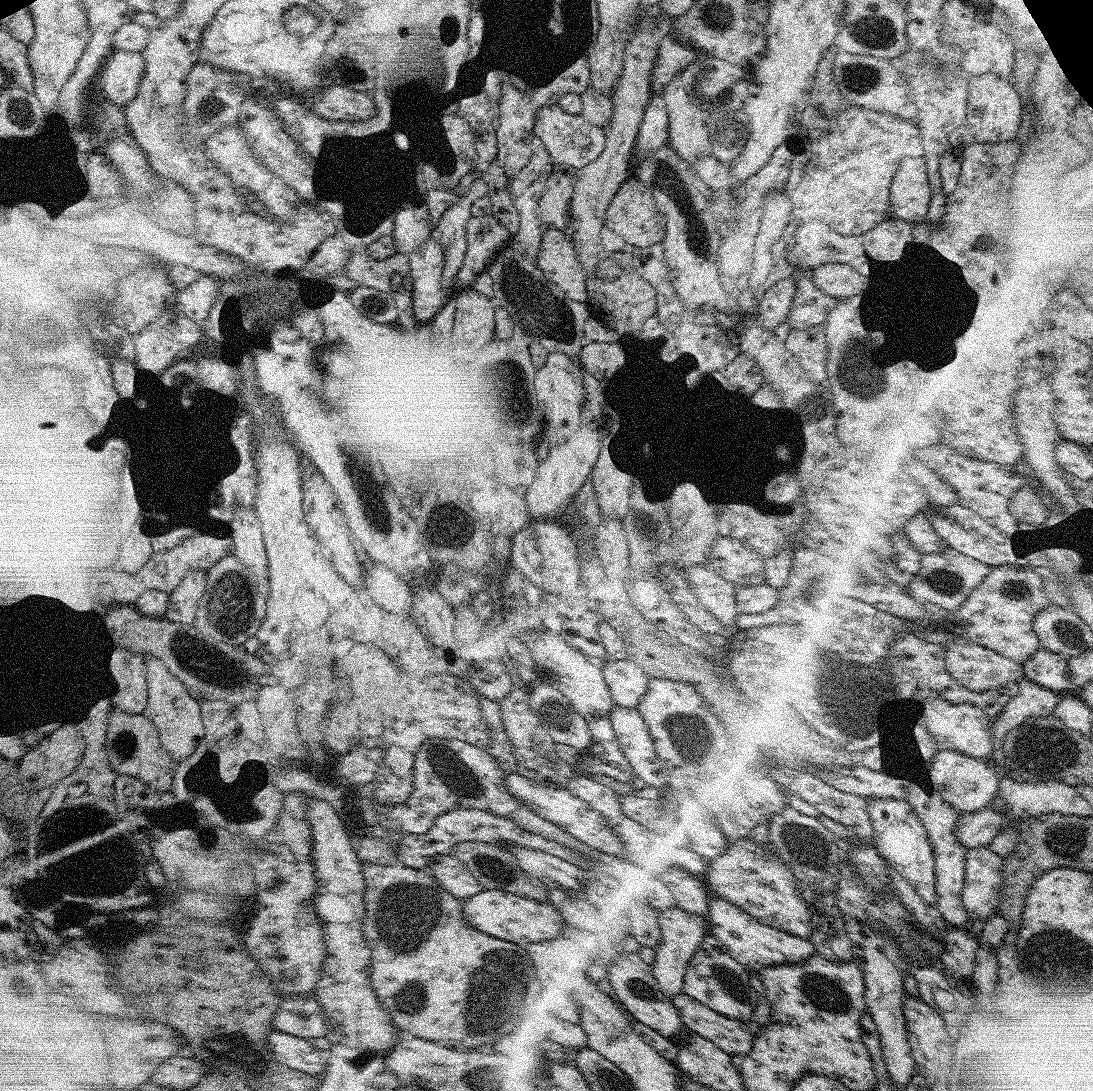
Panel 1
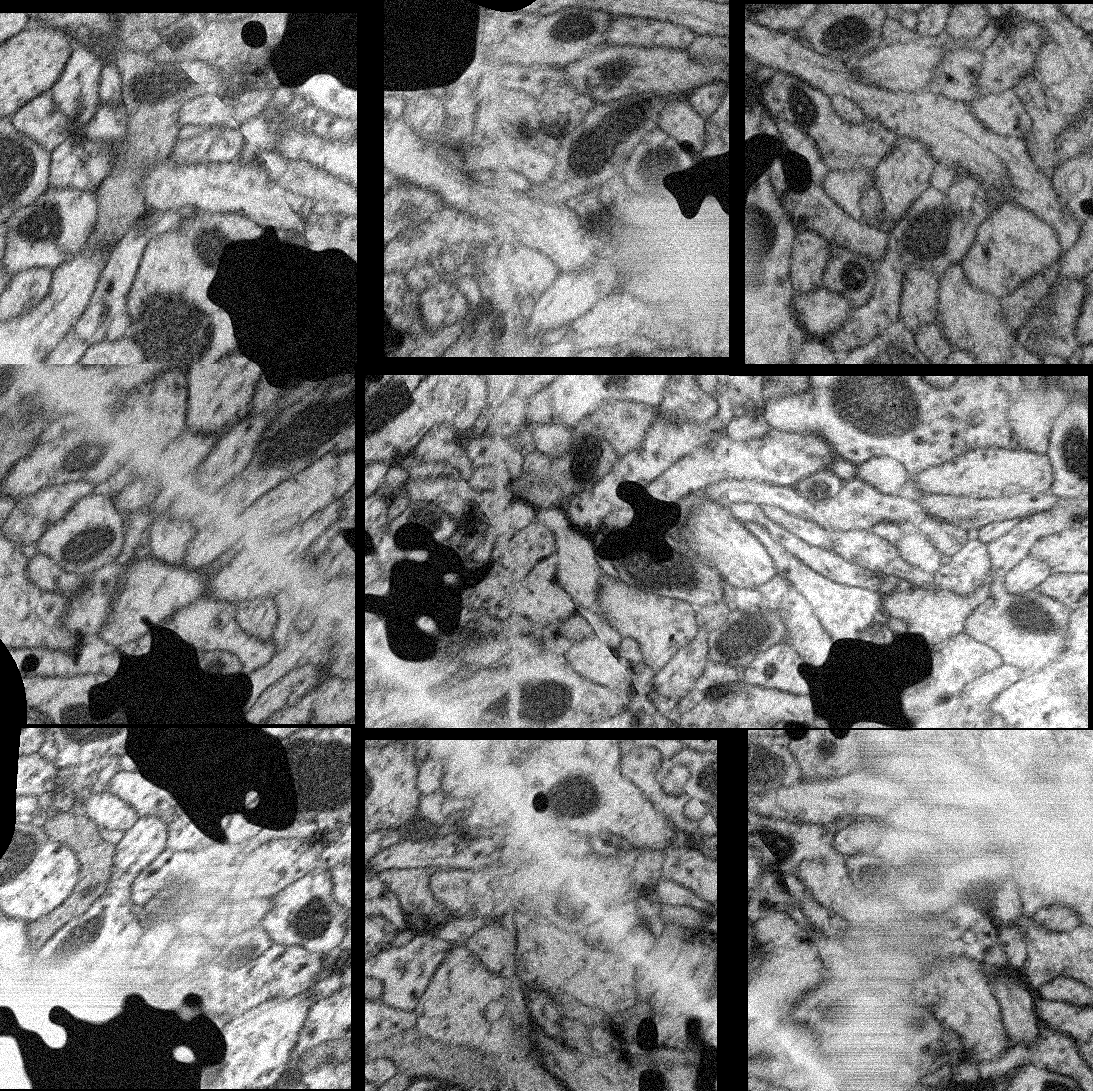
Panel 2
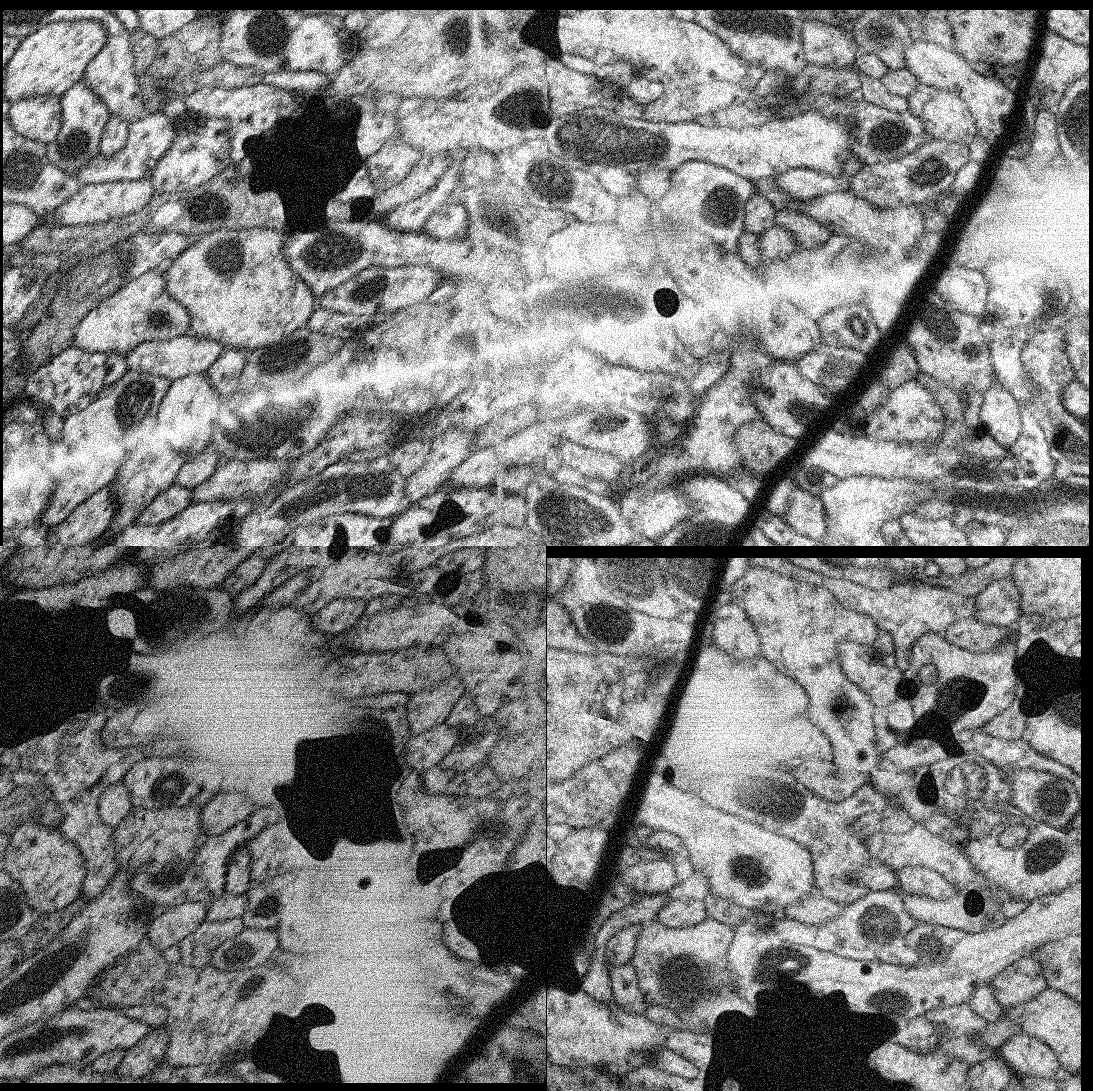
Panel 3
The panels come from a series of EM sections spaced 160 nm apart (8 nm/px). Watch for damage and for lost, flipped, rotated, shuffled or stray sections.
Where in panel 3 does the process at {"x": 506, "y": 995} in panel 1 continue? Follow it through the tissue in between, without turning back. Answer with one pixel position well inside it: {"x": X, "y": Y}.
{"x": 236, "y": 284}

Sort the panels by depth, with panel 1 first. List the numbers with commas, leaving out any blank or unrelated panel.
1, 2, 3

